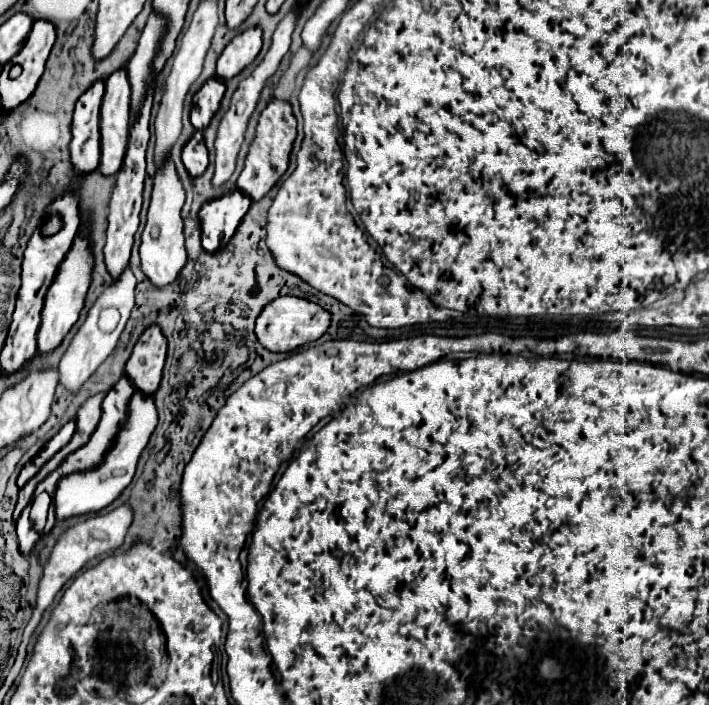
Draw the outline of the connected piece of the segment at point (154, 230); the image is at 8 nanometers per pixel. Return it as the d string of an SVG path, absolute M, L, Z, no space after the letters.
M164 160L160 170L156 170L154 184L152 184L152 200L148 208L148 220L142 232L140 244L140 260L142 270L156 286L166 286L176 280L182 266L186 264L186 248L184 248L184 232L182 232L182 216L180 210L184 206L184 188L176 174L176 166L170 160Z

